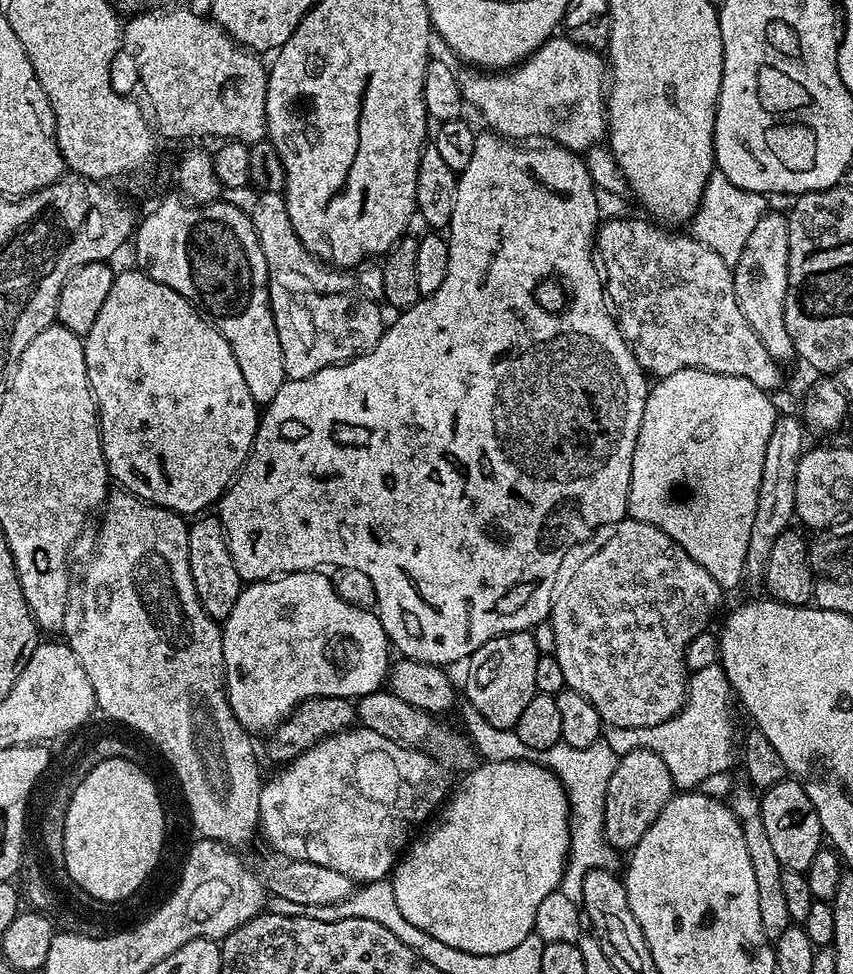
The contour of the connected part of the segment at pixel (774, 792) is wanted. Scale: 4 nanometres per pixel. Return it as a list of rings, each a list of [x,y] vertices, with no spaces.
[[[791,778],[763,789],[760,813],[762,826],[766,826],[766,834],[781,868],[790,872],[807,873],[810,862],[814,862],[814,854],[818,854],[826,837],[822,822],[818,818],[818,810],[814,810],[814,802],[810,802],[806,790],[802,790],[800,783]]]

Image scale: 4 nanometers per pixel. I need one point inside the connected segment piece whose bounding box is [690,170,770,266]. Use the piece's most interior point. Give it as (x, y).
(727, 214)

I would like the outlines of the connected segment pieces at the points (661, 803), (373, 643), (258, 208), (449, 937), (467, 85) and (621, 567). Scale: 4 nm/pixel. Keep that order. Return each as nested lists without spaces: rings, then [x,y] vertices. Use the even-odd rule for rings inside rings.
[[[634,749],[632,753],[619,757],[617,769],[611,775],[608,801],[605,803],[604,832],[607,842],[617,850],[635,848],[673,795],[670,770],[658,754],[648,749]]]
[[[320,570],[311,572],[286,572],[282,576],[273,576],[270,580],[254,580],[245,583],[238,594],[238,602],[234,602],[234,610],[230,610],[230,614],[222,622],[222,654],[224,655],[224,682],[228,690],[228,701],[230,702],[230,710],[234,714],[234,718],[238,718],[238,722],[250,734],[267,734],[280,725],[287,718],[289,713],[303,702],[303,700],[313,700],[314,698],[346,698],[355,701],[361,696],[370,694],[371,692],[381,691],[382,685],[385,683],[386,677],[390,671],[390,659],[388,660],[388,652],[390,653],[390,645],[388,635],[382,626],[379,616],[375,611],[359,608],[356,604],[351,604],[348,600],[340,597],[338,589],[332,585],[332,580]]]
[[[261,191],[259,195],[250,207],[250,215],[262,246],[262,258],[266,258],[268,267],[268,297],[274,314],[274,326],[278,330],[278,343],[282,346],[285,377],[290,380],[310,378],[310,374],[318,374],[318,370],[345,364],[355,356],[372,351],[386,327],[386,319],[380,313],[381,305],[366,298],[351,275],[341,274],[329,265],[321,264],[310,254],[310,250],[306,250],[306,246],[302,246],[298,234],[294,234],[294,226],[290,226],[290,214],[286,214],[286,202],[281,193]]]
[[[530,760],[480,762],[465,776],[468,777],[457,788],[455,785],[454,791],[447,797],[435,819],[409,843],[406,851],[397,860],[396,867],[390,873],[394,899],[397,900],[398,910],[402,910],[402,918],[406,918],[406,922],[414,922],[418,930],[426,930],[426,934],[438,938],[438,942],[446,942],[446,946],[454,946],[454,950],[466,950],[466,954],[502,954],[506,950],[514,950],[518,942],[526,942],[526,938],[533,935],[534,914],[538,914],[538,902],[542,902],[546,894],[557,891],[560,887],[571,846],[567,791],[552,770]]]
[[[563,34],[553,35],[531,56],[514,68],[484,71],[468,66],[459,73],[460,89],[465,105],[477,108],[491,131],[513,141],[528,142],[531,136],[545,136],[545,141],[577,154],[587,153],[605,139],[608,126],[606,115],[606,60],[599,51],[570,42]]]
[[[625,518],[618,521],[617,524],[611,525],[608,534],[609,536],[593,552],[580,556],[581,549],[573,546],[562,558],[562,566],[558,570],[552,591],[550,613],[550,621],[554,630],[554,655],[558,664],[562,666],[562,675],[567,687],[582,694],[582,698],[586,698],[590,702],[590,706],[594,706],[594,710],[598,710],[600,719],[605,725],[652,727],[674,718],[683,706],[684,700],[687,698],[690,675],[690,669],[685,660],[687,648],[709,627],[708,623],[711,622],[712,615],[715,614],[716,607],[720,604],[722,589],[718,586],[718,582],[714,582],[714,578],[710,578],[710,574],[706,574],[706,570],[702,570],[702,566],[698,566],[698,562],[694,562],[694,558],[690,558],[690,554],[686,554],[686,550],[682,550],[682,546],[678,546],[678,542],[674,542],[674,538],[670,538],[662,530],[658,530],[658,526],[650,526],[650,522]]]

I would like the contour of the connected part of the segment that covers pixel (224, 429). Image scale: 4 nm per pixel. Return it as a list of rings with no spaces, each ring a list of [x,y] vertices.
[[[130,268],[128,272],[120,271],[113,277],[110,292],[106,296],[101,313],[94,320],[94,325],[83,337],[84,353],[86,354],[86,374],[90,378],[90,386],[96,395],[96,411],[100,414],[100,441],[104,451],[104,461],[108,464],[108,474],[116,480],[121,489],[147,504],[157,504],[178,512],[185,518],[195,517],[217,503],[220,497],[228,491],[228,485],[236,479],[237,472],[243,468],[252,449],[256,437],[258,423],[258,406],[246,381],[242,379],[242,369],[238,367],[238,358],[234,358],[234,350],[230,350],[230,342],[222,338],[215,325],[188,299],[182,298],[177,291],[171,290],[162,283],[155,282],[142,270]]]

